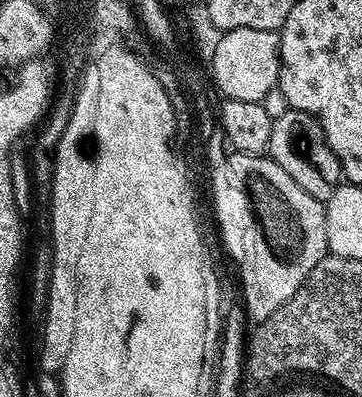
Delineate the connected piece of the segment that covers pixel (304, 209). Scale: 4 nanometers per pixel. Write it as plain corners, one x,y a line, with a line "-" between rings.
240,153
239,165
247,181
252,183
249,193
253,193
257,213
261,213
261,225
265,225
265,249
257,249
257,261
249,261
239,274
245,316
250,322
260,323
271,319
271,315
303,287
311,271
315,271
317,264
329,253
327,215
324,204
307,195
307,191
303,191
303,187
299,187
272,157
248,157

